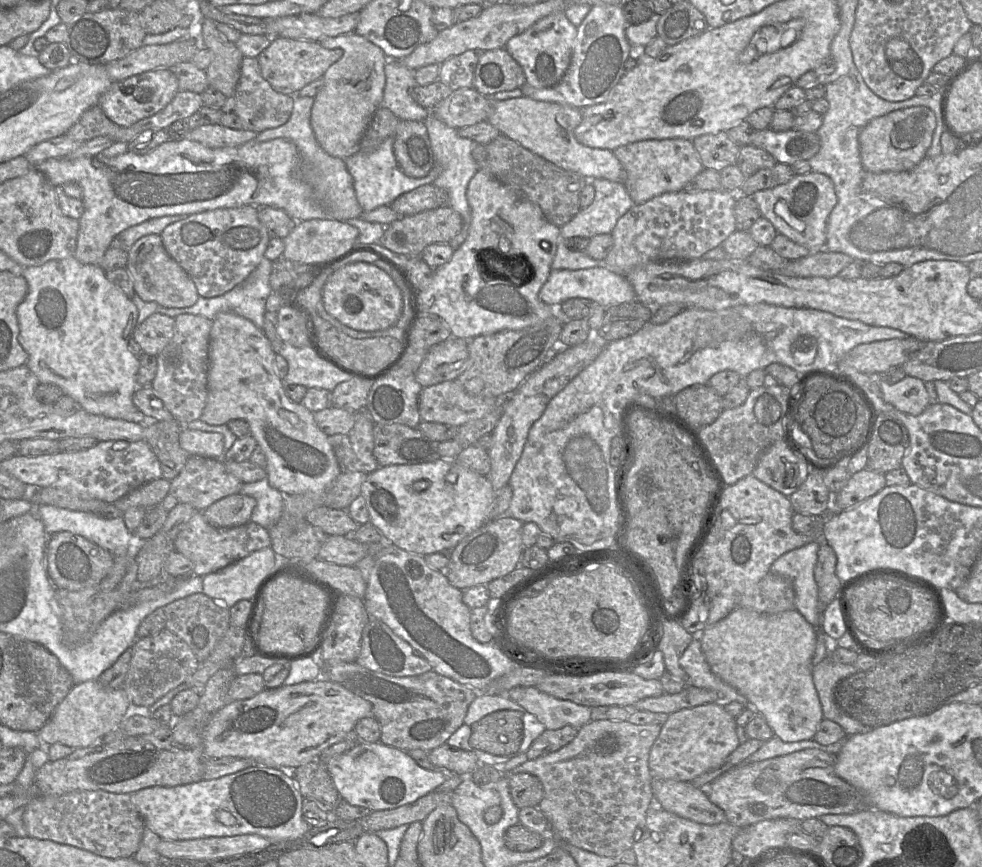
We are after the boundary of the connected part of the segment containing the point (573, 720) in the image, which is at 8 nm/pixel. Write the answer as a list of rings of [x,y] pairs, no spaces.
[[[535,686],[514,687],[505,695],[535,715],[548,730],[565,726],[579,729],[591,721],[591,707],[558,699]]]

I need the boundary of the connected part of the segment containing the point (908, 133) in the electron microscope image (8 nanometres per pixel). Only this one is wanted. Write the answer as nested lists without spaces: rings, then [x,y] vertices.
[[[925,106],[895,110],[872,119],[859,133],[863,167],[877,174],[912,170],[926,157],[935,128],[936,116]]]

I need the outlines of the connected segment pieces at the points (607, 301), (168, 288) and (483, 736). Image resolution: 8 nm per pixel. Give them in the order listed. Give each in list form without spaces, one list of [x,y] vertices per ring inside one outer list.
[[[605,266],[580,270],[552,269],[539,292],[539,298],[552,307],[558,307],[570,298],[587,298],[603,307],[638,301],[632,285],[625,276],[616,274]]]
[[[150,234],[141,237],[128,248],[126,269],[130,273],[135,293],[146,302],[155,302],[165,308],[187,308],[193,306],[199,294],[197,288],[183,268],[167,253],[161,236]]]
[[[502,709],[485,715],[470,726],[470,745],[497,756],[519,753],[523,740],[523,713]]]

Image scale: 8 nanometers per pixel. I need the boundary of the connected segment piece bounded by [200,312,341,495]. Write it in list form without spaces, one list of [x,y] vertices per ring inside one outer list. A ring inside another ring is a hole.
[[[218,313],[212,321],[208,345],[207,402],[200,420],[210,425],[223,425],[242,419],[250,426],[250,434],[264,450],[267,458],[267,480],[283,495],[322,492],[341,473],[329,436],[322,432],[314,419],[314,412],[295,403],[285,393],[283,381],[275,372],[272,345],[263,329],[234,313]]]

